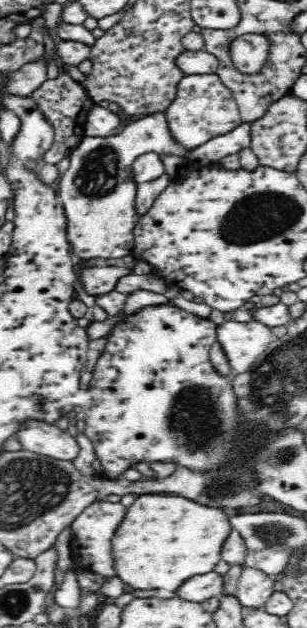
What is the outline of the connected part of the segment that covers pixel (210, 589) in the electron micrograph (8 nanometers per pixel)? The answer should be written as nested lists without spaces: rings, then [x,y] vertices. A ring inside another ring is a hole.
[[[215,572],[191,578],[183,582],[176,590],[179,598],[188,602],[201,603],[209,601],[209,598],[220,597],[224,587],[224,579]]]

